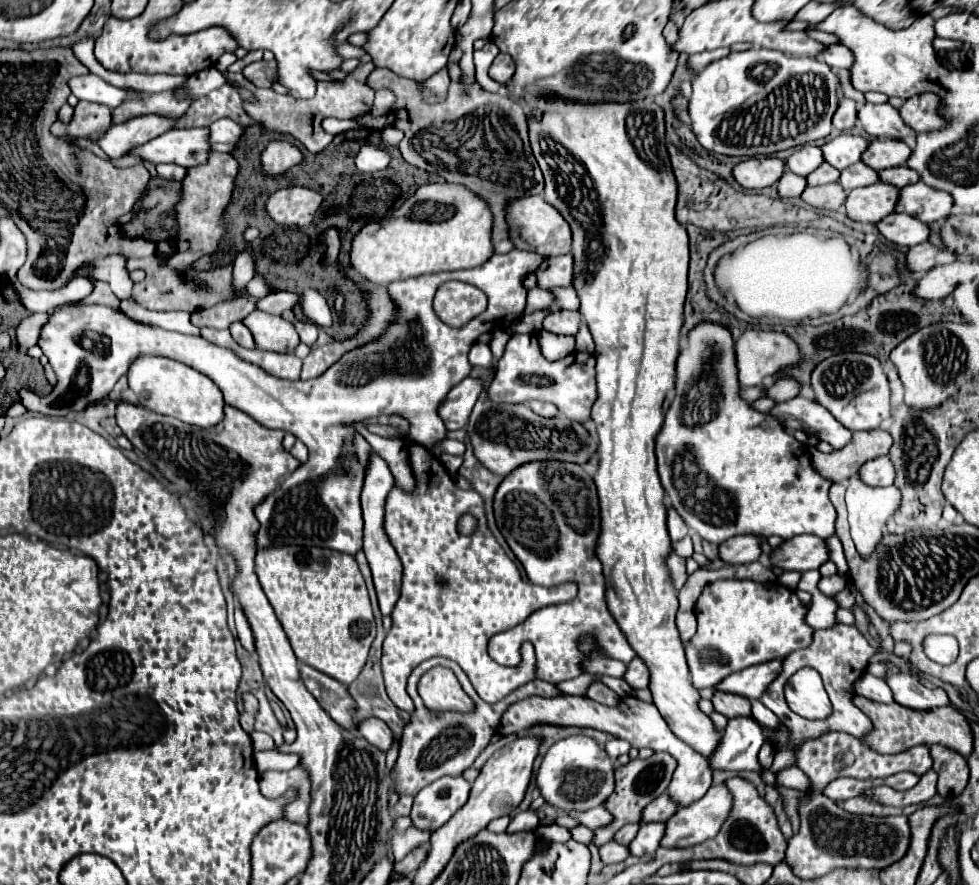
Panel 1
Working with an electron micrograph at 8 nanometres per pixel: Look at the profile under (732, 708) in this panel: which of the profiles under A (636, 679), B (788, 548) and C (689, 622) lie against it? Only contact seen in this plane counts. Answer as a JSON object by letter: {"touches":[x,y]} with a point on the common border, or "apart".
{"A":"apart","B":"apart","C":"apart"}

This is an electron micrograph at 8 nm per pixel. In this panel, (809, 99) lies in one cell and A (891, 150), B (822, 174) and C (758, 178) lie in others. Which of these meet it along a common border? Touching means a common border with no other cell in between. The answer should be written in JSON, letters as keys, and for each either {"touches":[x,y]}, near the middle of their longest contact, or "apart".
{"A":"apart","B":"apart","C":{"touches":[759,156]}}

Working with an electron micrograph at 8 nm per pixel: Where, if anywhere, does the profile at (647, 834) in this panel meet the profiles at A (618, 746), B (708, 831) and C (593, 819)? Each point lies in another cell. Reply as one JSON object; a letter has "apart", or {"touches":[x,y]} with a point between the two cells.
{"A":"apart","B":{"touches":[664,834]},"C":"apart"}

